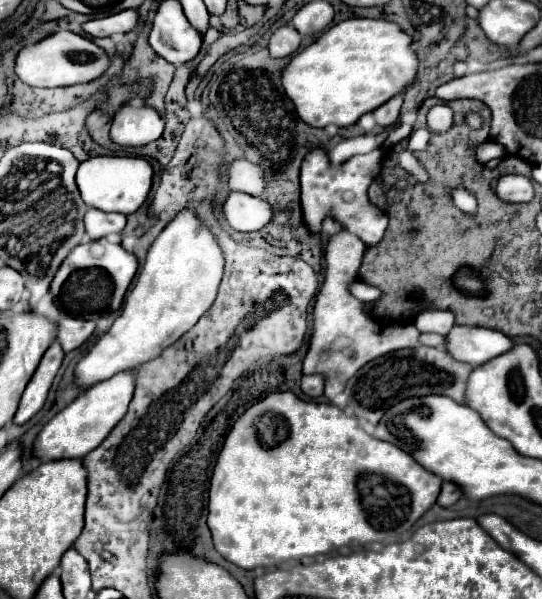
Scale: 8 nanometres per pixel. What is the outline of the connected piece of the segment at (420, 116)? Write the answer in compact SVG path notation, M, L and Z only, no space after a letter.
M429 98L429 100L425 100L421 106L419 106L419 112L417 112L417 122L415 122L415 128L425 128L427 124L423 124L425 122L425 116L427 116L427 110L433 106L433 104L439 104L439 100L437 98Z

